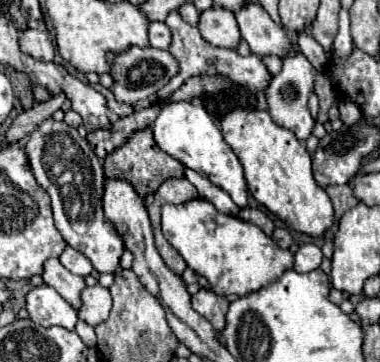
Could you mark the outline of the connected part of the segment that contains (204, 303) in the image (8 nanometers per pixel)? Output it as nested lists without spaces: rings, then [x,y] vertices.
[[[199,289],[191,297],[191,307],[199,315],[203,315],[217,331],[225,329],[225,315],[227,315],[227,309],[229,309],[227,297],[219,297],[209,289]]]

